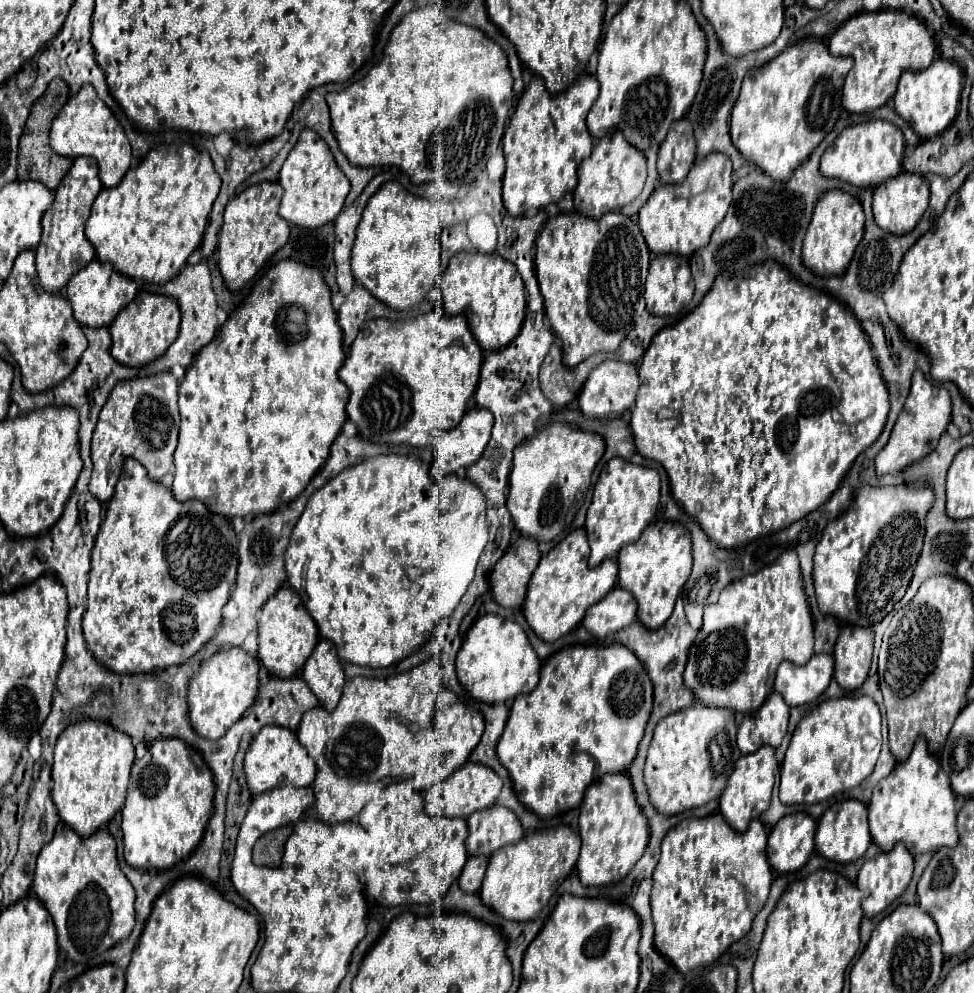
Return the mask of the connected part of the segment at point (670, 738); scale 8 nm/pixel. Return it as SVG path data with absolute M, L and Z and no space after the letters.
M701 702L661 718L643 770L649 800L655 810L665 816L673 816L719 798L737 758L741 756L735 742L735 732L735 712L727 708L707 708Z

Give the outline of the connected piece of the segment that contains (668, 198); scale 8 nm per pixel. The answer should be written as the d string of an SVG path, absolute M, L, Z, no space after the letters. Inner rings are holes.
M719 152L695 162L681 184L659 186L639 210L639 226L649 250L653 254L675 252L677 256L691 256L695 250L707 246L713 228L727 214L731 186L731 160Z

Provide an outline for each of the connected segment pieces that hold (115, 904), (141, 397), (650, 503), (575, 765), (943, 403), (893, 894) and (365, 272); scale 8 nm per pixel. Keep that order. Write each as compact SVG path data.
M71 828L59 830L53 836L53 840L41 848L41 852L37 856L33 890L55 920L59 948L73 962L87 962L87 960L95 958L97 954L101 954L101 952L113 948L115 944L119 944L121 940L125 940L133 930L135 890L131 888L131 884L127 884L127 878L123 876L123 872L119 868L115 840L107 830L97 830L89 838L79 836Z
M163 372L147 378L125 380L113 388L107 404L99 414L91 444L93 476L89 482L89 492L99 502L111 500L125 458L139 460L147 468L147 476L155 482L159 482L167 472L171 472L173 452L179 434L177 386L179 382L173 378L173 374Z
M611 458L599 474L593 490L593 502L587 510L585 532L591 546L589 564L595 568L605 558L615 558L619 548L635 542L649 526L659 504L659 472L635 466L623 458Z
M577 644L555 652L543 664L537 688L527 696L515 698L503 736L497 744L497 756L513 780L519 802L541 818L579 808L585 788L595 778L609 772L625 772L631 766L647 726L651 706L653 684L639 658L627 646Z
M915 370L913 382L911 382L911 392L907 396L907 402L905 402L895 426L893 426L891 438L885 444L885 448L875 456L877 476L897 474L903 468L907 468L913 462L927 456L937 446L937 442L939 442L939 438L945 432L949 422L951 422L951 398L949 398L949 392L945 388L933 386L931 382L927 382L927 378L923 376L921 370Z
M897 844L891 852L879 852L877 856L869 858L863 868L859 870L859 878L857 878L857 888L865 894L863 898L863 912L867 918L877 916L885 906L889 906L895 898L899 898L907 884L911 882L911 874L913 874L913 856L907 852L907 848L903 848L903 844Z
M385 182L367 202L363 218L357 224L355 244L351 250L351 272L355 280L367 288L379 302L393 310L411 310L421 304L425 294L441 278L441 226L443 226L443 204L429 198L417 198L409 194L399 182Z

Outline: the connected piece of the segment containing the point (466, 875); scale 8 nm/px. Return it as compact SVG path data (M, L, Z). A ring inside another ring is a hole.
M471 856L459 876L459 888L467 894L479 892L485 870L487 870L487 858L485 856Z

